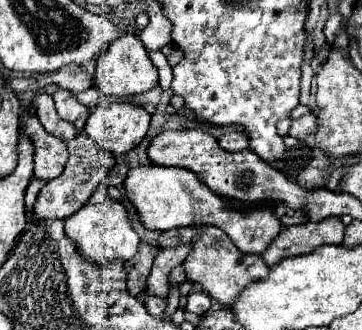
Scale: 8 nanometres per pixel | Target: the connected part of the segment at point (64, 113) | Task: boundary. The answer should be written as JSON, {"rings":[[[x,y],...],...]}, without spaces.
{"rings":[[[59,88],[55,94],[53,94],[53,100],[55,100],[55,108],[57,108],[57,114],[61,120],[67,120],[67,122],[75,122],[79,116],[83,116],[87,112],[87,106],[83,106],[81,102],[75,100],[75,96],[69,92],[69,90],[63,90]]]}

